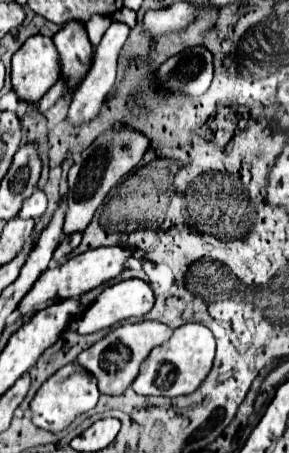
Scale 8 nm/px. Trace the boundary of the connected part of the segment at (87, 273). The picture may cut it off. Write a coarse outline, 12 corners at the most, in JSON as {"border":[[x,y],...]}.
{"border":[[96,248],[48,268],[22,318],[116,278],[130,248]]}

